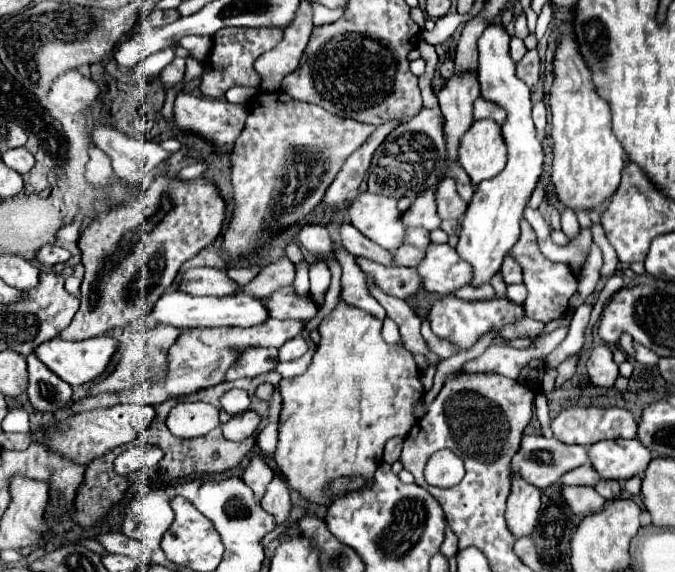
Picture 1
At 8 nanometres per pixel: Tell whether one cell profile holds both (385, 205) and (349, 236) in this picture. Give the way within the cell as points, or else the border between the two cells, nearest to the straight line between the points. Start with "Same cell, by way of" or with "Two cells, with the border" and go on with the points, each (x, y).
Two cells, with the border (348, 218), (366, 238), (373, 240), (382, 248), (393, 253)

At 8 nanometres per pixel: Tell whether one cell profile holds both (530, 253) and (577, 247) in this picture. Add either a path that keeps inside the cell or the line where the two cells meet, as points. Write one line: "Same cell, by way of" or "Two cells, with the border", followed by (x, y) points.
Two cells, with the border (523, 217), (530, 223), (534, 232), (536, 232), (537, 241), (543, 255), (551, 261), (569, 264), (577, 279), (579, 279)

